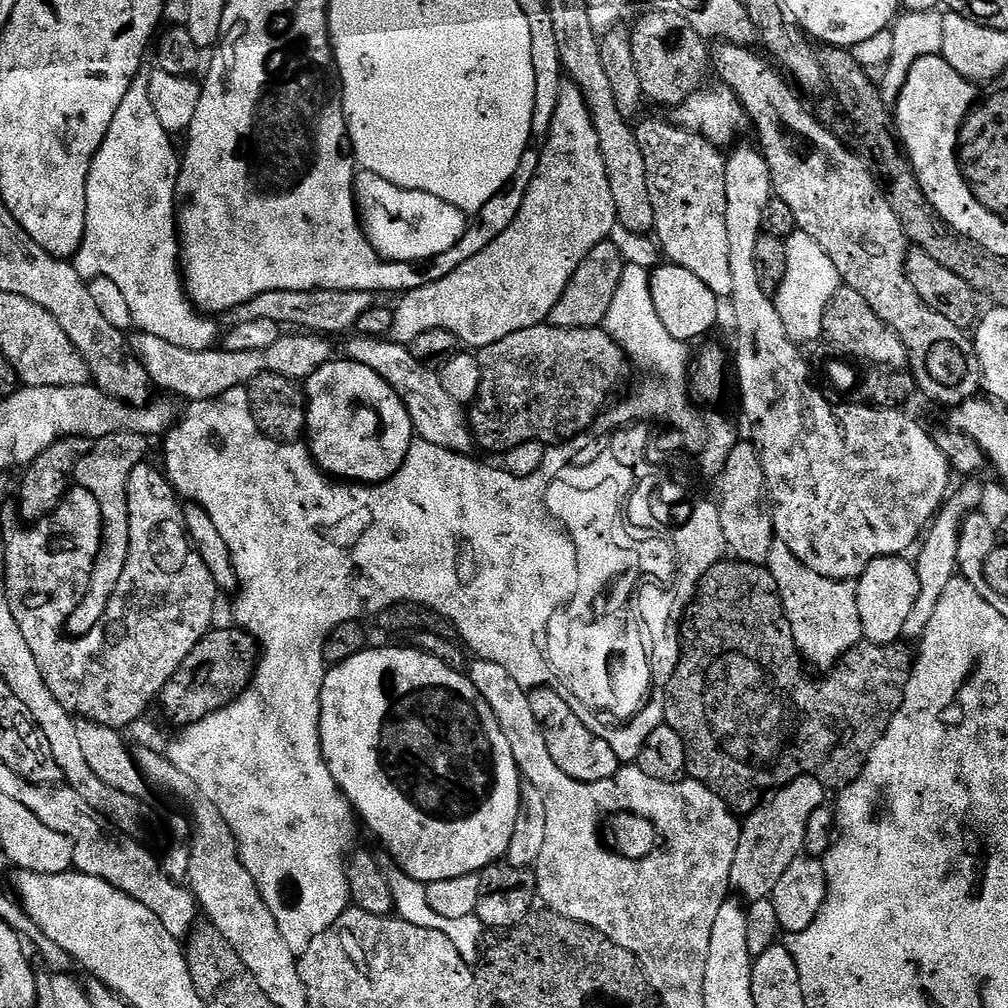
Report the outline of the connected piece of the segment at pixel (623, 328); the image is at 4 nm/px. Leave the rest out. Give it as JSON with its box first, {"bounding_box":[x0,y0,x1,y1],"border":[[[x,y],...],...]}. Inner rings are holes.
{"bounding_box":[603,264,692,426],"border":[[[625,264],[622,280],[619,283],[617,293],[614,294],[610,310],[607,311],[607,318],[603,322],[603,327],[608,336],[614,338],[623,347],[624,352],[629,355],[631,363],[635,367],[638,365],[646,373],[653,376],[653,380],[644,381],[642,386],[638,387],[633,396],[626,402],[622,402],[616,407],[613,405],[607,411],[606,422],[610,425],[628,426],[644,423],[645,420],[651,418],[667,420],[668,412],[672,411],[676,404],[674,400],[668,400],[662,394],[676,394],[680,390],[680,381],[684,383],[689,381],[692,350],[689,350],[691,347],[685,341],[674,338],[662,323],[660,316],[658,316],[658,310],[656,310],[656,304],[654,304],[651,271],[649,269],[642,266],[634,266],[633,264]]]}

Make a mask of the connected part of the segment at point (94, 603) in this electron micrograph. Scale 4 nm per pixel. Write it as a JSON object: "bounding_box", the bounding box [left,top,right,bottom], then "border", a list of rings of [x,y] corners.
{"bounding_box":[66,432,149,638],"border":[[[123,432],[110,434],[106,438],[95,441],[92,448],[78,462],[75,483],[79,487],[90,490],[98,500],[98,505],[103,509],[104,535],[101,538],[100,553],[95,558],[89,590],[82,598],[74,614],[68,619],[66,632],[69,637],[79,638],[90,634],[98,622],[109,615],[112,606],[112,595],[118,590],[118,582],[122,582],[126,562],[130,554],[130,506],[128,505],[128,483],[130,474],[139,464],[145,463],[148,452],[149,437]]]}

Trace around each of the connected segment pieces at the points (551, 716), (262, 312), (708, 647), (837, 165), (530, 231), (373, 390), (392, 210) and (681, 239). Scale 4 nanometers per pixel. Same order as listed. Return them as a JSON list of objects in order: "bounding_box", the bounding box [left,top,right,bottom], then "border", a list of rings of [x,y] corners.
[{"bounding_box":[528,688,622,783],"border":[[[533,688],[528,692],[530,710],[534,710],[534,718],[540,723],[540,731],[549,746],[550,754],[555,762],[573,779],[580,783],[601,782],[609,779],[622,767],[621,760],[603,736],[596,736],[592,729],[570,710],[566,698],[553,688]]]},{"bounding_box":[240,290,370,334],"border":[[[310,290],[309,292],[271,292],[262,294],[246,304],[240,305],[240,320],[257,320],[270,318],[270,322],[278,322],[281,326],[293,324],[293,329],[307,330],[312,334],[332,334],[328,332],[351,333],[357,327],[370,307],[370,296],[358,290]]]},{"bounding_box":[664,558,914,818],"border":[[[725,558],[719,560],[700,580],[697,594],[692,604],[688,605],[686,615],[683,617],[686,624],[687,637],[679,643],[679,659],[677,670],[670,678],[669,686],[665,691],[665,716],[664,723],[669,724],[684,740],[688,748],[690,772],[695,779],[707,784],[718,793],[728,804],[733,812],[747,818],[758,805],[764,803],[766,797],[775,792],[777,788],[784,788],[794,782],[799,776],[815,776],[829,789],[839,789],[841,786],[853,784],[862,774],[868,756],[874,746],[884,736],[884,731],[890,726],[892,715],[900,708],[904,700],[904,691],[912,673],[914,663],[913,649],[908,649],[904,642],[895,644],[869,644],[861,642],[851,645],[845,656],[839,657],[838,663],[827,673],[828,680],[815,680],[808,676],[809,669],[800,655],[800,649],[794,642],[794,634],[790,630],[790,622],[784,613],[782,598],[778,594],[778,586],[769,574],[767,567],[762,564],[748,564],[745,560]]]},{"bounding_box":[710,43,982,406],"border":[[[713,43],[710,48],[710,68],[731,89],[738,98],[743,115],[756,127],[756,136],[760,139],[759,151],[764,153],[764,161],[770,166],[775,199],[790,206],[797,229],[810,234],[810,238],[814,238],[814,242],[826,250],[841,281],[847,287],[858,290],[874,314],[878,314],[878,318],[882,318],[882,322],[894,330],[899,347],[908,351],[907,367],[916,379],[917,389],[921,393],[924,391],[930,399],[947,406],[964,404],[973,399],[982,388],[976,348],[965,329],[954,326],[950,318],[942,318],[942,314],[930,310],[930,306],[918,298],[914,286],[910,286],[910,278],[906,278],[906,254],[910,245],[902,230],[902,222],[898,222],[898,214],[890,210],[890,202],[884,196],[880,181],[866,163],[865,157],[855,156],[826,125],[820,124],[819,118],[800,101],[801,95],[773,61],[757,52],[737,44]]]},{"bounding_box":[390,82,618,350],"border":[[[565,82],[548,136],[542,141],[534,182],[530,182],[530,190],[526,190],[518,218],[514,218],[514,222],[498,238],[494,238],[486,250],[462,262],[458,270],[399,297],[400,305],[395,305],[394,326],[390,333],[394,343],[411,346],[420,334],[444,328],[447,332],[453,332],[461,345],[468,347],[469,344],[472,350],[479,350],[494,342],[502,342],[502,338],[518,330],[547,321],[580,263],[587,258],[590,250],[594,250],[594,246],[605,243],[618,227],[614,194],[610,194],[610,178],[606,178],[602,150],[598,146],[598,130],[590,122],[580,124],[580,116],[582,120],[587,115],[588,107],[578,86]]]},{"bounding_box":[306,358,414,486],"border":[[[334,358],[306,381],[307,443],[321,472],[340,482],[375,486],[400,469],[414,443],[408,405],[370,366]]]},{"bounding_box":[358,174,467,262],"border":[[[368,174],[358,178],[358,190],[362,216],[369,217],[373,240],[392,260],[427,262],[453,249],[467,232],[467,215],[432,194],[398,191],[387,183],[374,182]]]},{"bounding_box":[635,120,734,298],"border":[[[644,120],[635,125],[640,149],[646,158],[650,202],[654,206],[654,236],[661,253],[671,263],[702,278],[702,282],[706,282],[718,298],[728,298],[734,290],[734,278],[730,271],[730,241],[726,238],[726,156],[699,132],[676,124],[667,124],[664,120]]]}]

